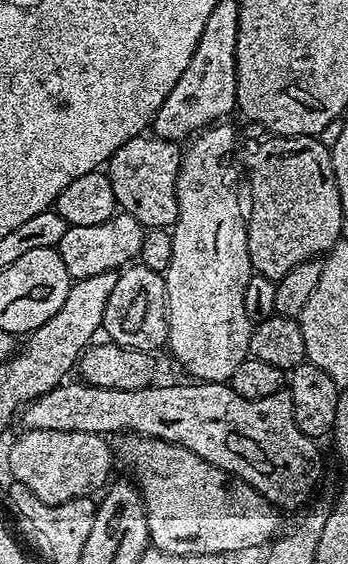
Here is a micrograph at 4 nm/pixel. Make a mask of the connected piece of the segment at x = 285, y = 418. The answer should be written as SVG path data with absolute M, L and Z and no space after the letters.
M205 381L202 383L187 383L191 385L159 385L152 384L146 389L134 389L133 391L121 391L120 389L110 389L109 387L97 387L86 383L78 383L79 385L71 385L72 383L64 383L58 385L53 391L49 391L36 398L22 410L24 430L29 429L48 429L49 431L81 431L82 433L97 433L100 435L112 435L111 433L122 434L126 431L131 435L140 437L159 437L163 441L167 441L170 445L180 445L189 451L193 451L197 455L201 455L201 459L205 459L209 463L213 463L219 469L224 469L226 473L241 478L245 483L253 486L258 493L262 495L270 505L274 505L280 511L286 509L295 509L306 506L312 500L313 494L316 492L315 484L319 481L319 476L323 473L323 461L319 458L319 449L316 438L307 437L301 431L301 427L297 427L297 423L293 419L293 403L291 402L291 394L287 391L280 391L273 395L265 395L265 399L245 399L241 395L231 392L230 384L220 383L217 381Z

